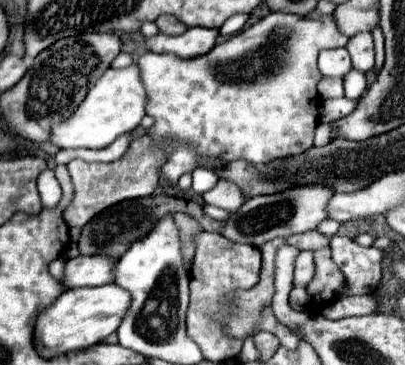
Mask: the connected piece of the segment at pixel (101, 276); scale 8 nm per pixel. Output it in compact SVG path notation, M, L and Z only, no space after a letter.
M78 255L74 259L68 259L64 265L64 275L60 279L60 285L64 289L76 289L76 287L96 287L112 283L112 269L114 263L110 257L84 257Z

